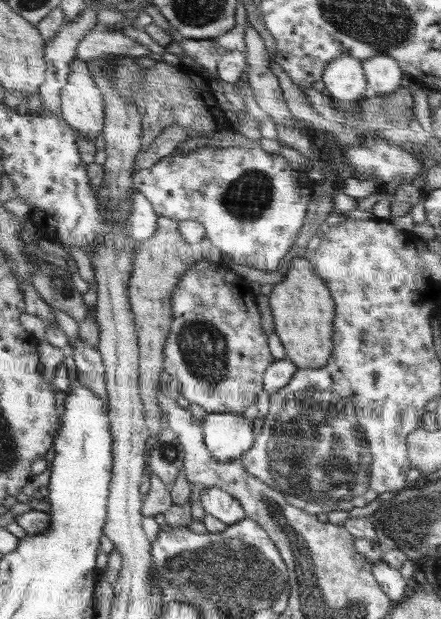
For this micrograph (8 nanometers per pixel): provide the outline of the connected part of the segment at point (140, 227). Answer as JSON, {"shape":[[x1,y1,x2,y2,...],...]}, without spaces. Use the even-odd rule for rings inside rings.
{"shape":[[134,189,130,215,126,220,118,220,118,226,129,238,143,241,151,238,157,230,158,214,153,210,151,202]]}

